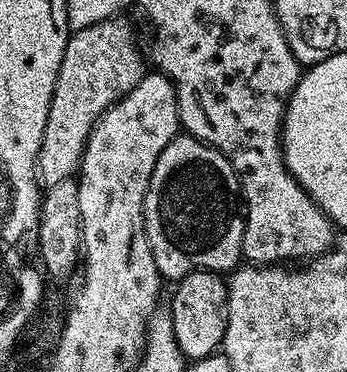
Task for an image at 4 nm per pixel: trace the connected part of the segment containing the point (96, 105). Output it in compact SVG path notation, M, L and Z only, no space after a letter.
M112 17L97 25L89 25L68 38L35 166L37 178L44 188L72 178L78 172L95 122L143 80L143 59L145 63L144 52L142 55L135 48L135 31L123 17Z

